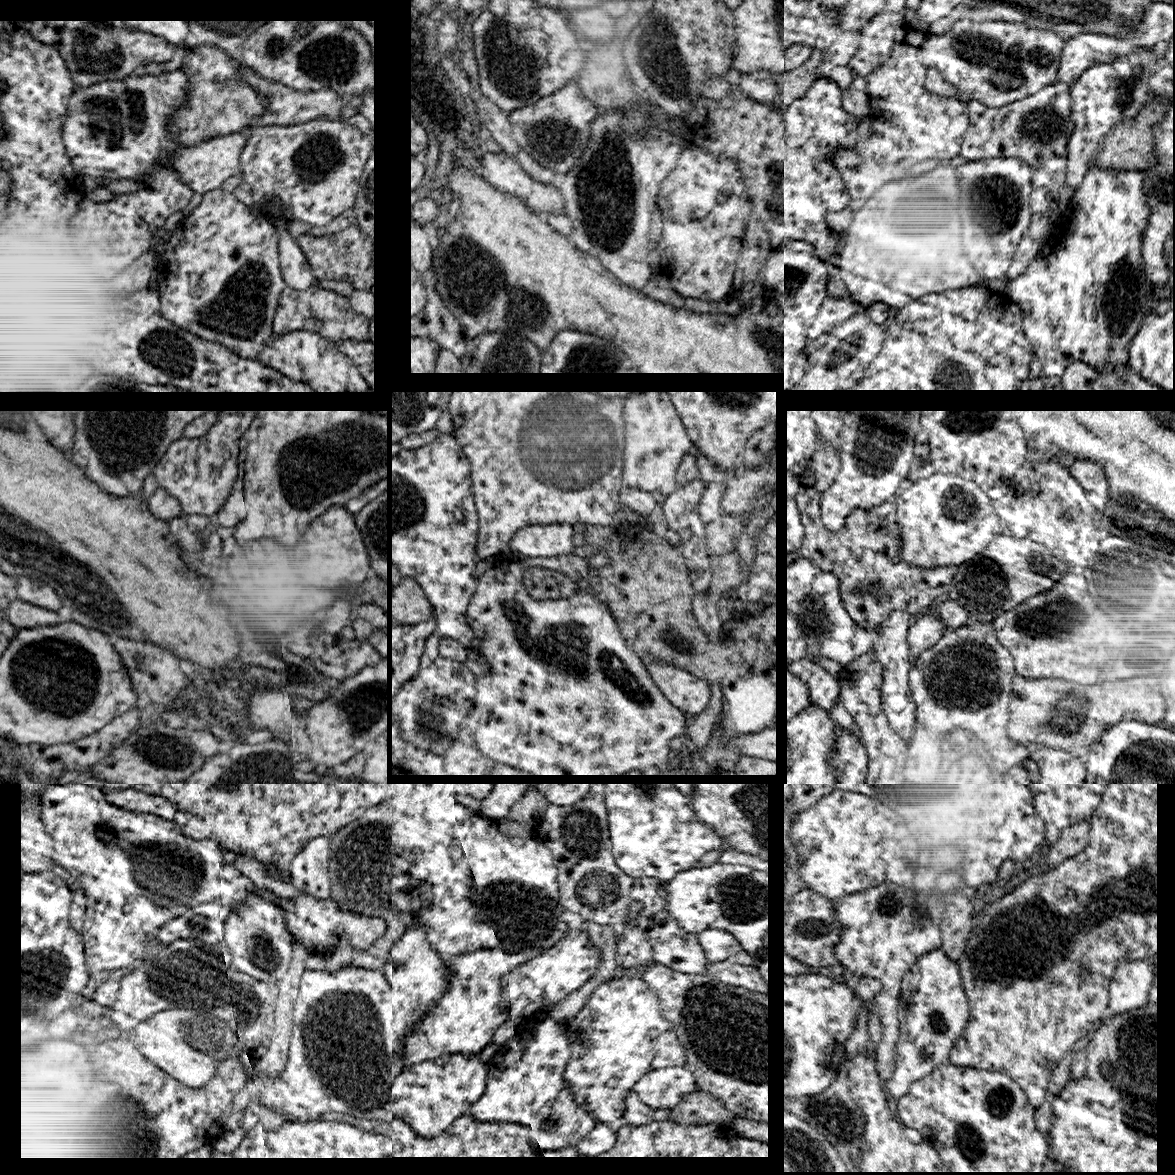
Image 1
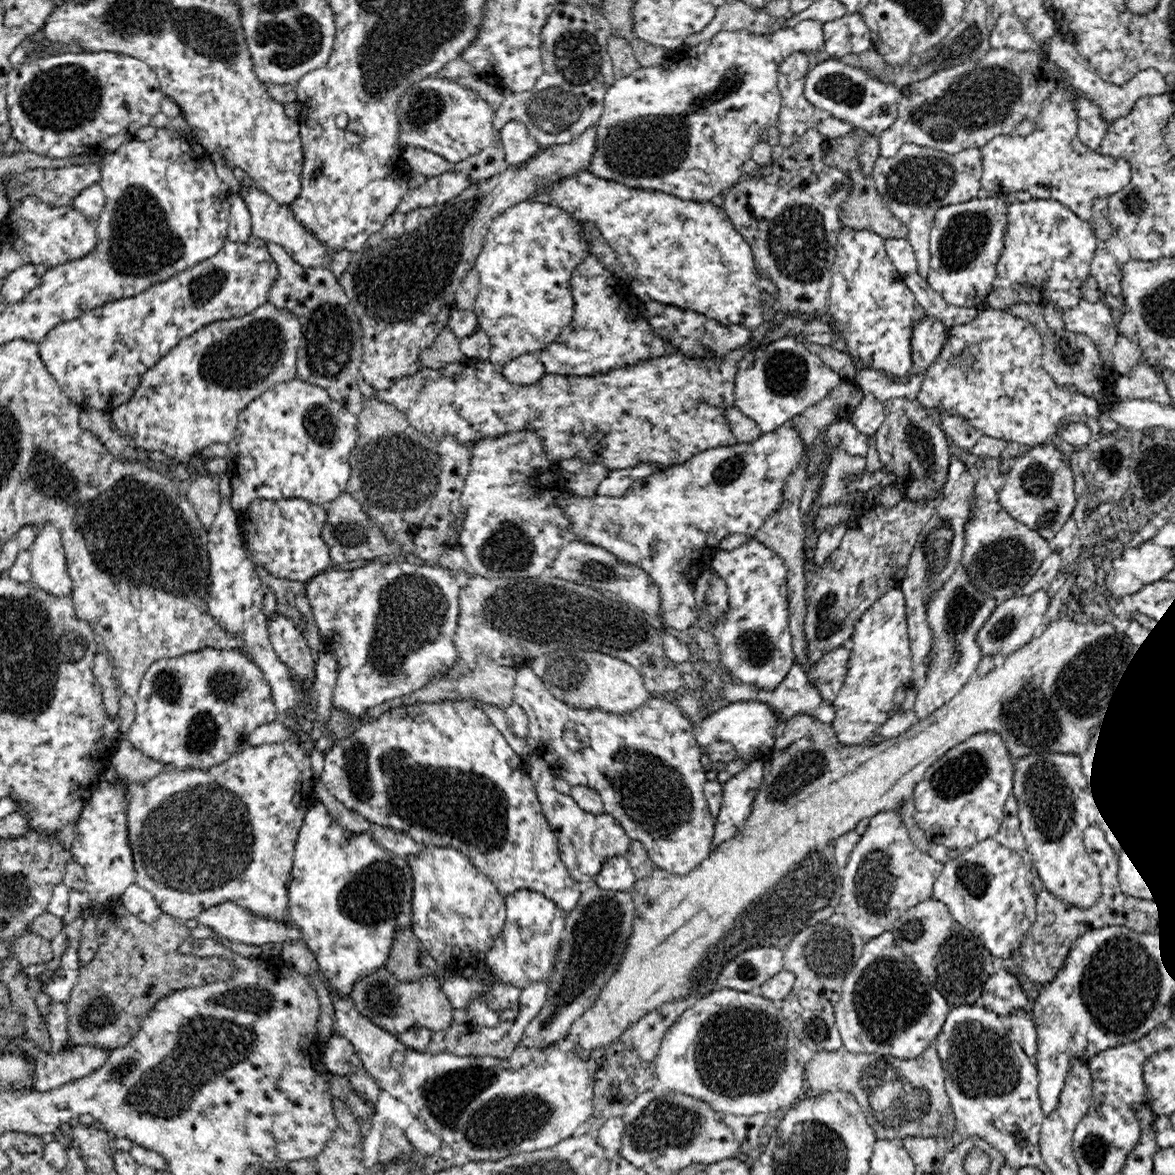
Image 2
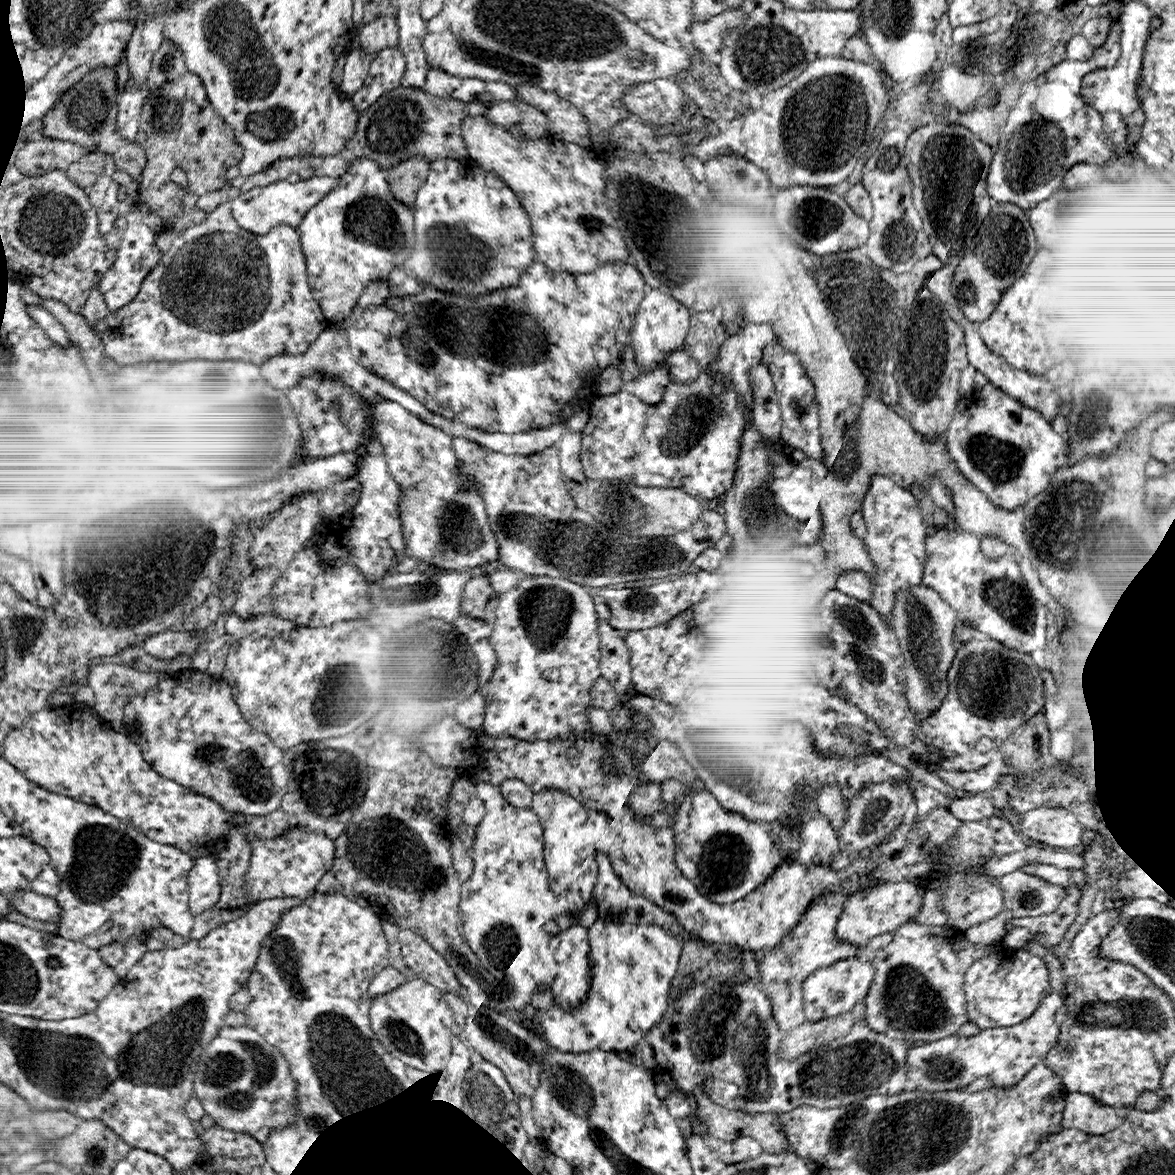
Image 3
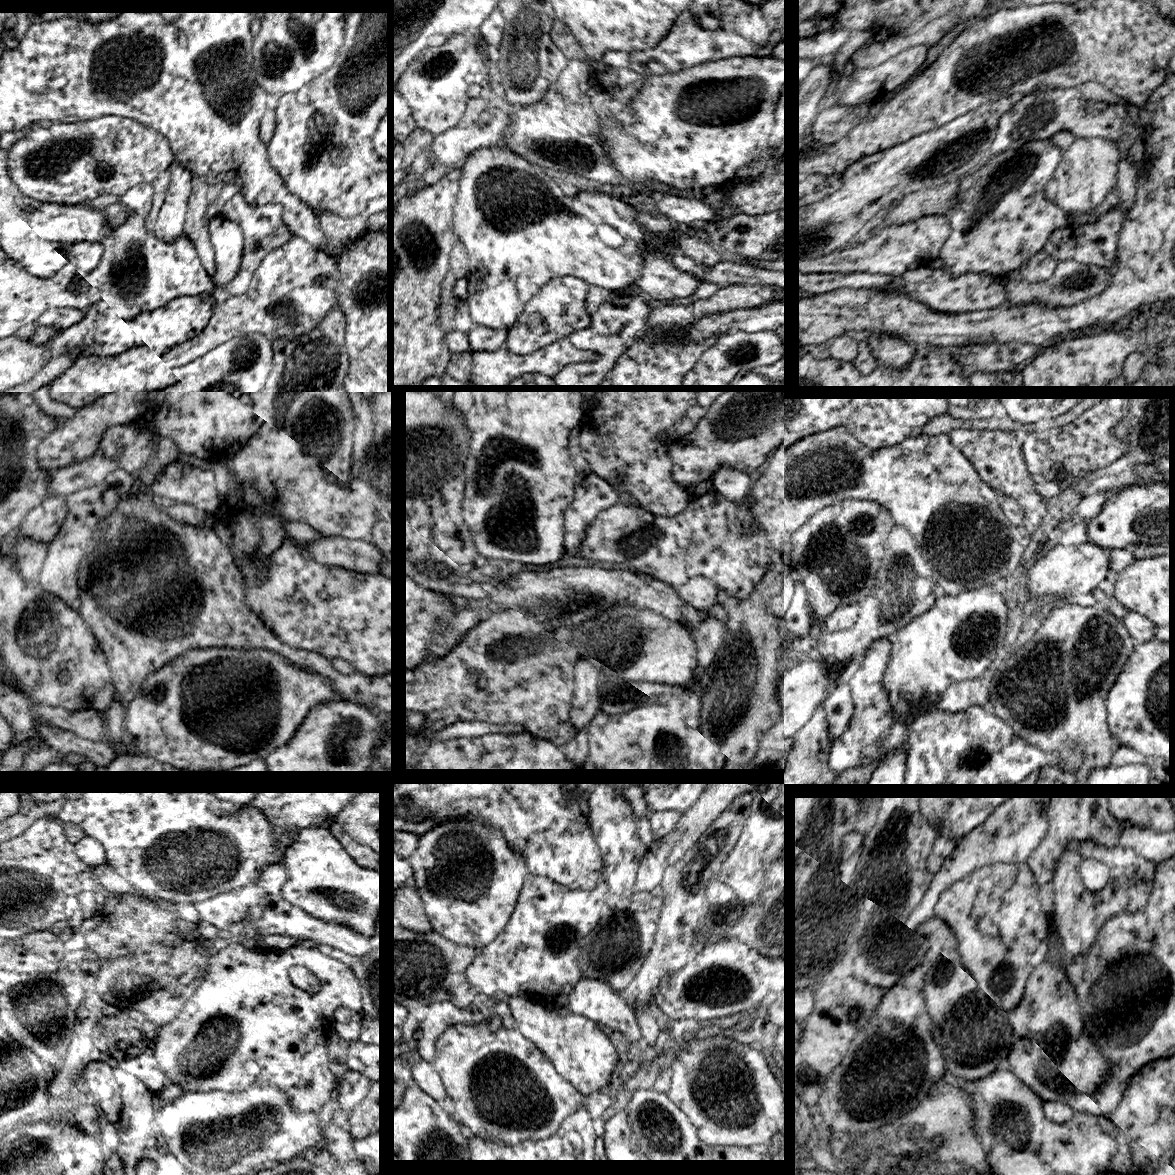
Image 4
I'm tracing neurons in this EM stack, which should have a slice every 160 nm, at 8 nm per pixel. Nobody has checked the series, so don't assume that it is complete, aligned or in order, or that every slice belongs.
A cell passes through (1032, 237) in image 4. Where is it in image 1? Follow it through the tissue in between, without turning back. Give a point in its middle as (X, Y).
(993, 199)

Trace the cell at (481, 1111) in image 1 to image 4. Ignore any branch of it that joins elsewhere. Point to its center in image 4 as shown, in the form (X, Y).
(560, 310)

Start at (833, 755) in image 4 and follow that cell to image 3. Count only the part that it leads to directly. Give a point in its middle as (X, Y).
(896, 539)

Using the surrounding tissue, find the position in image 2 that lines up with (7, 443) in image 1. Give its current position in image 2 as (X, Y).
(775, 823)

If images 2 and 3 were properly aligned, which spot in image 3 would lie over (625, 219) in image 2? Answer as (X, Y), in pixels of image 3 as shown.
(559, 1007)

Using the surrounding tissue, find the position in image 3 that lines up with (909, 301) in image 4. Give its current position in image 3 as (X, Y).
(861, 911)

